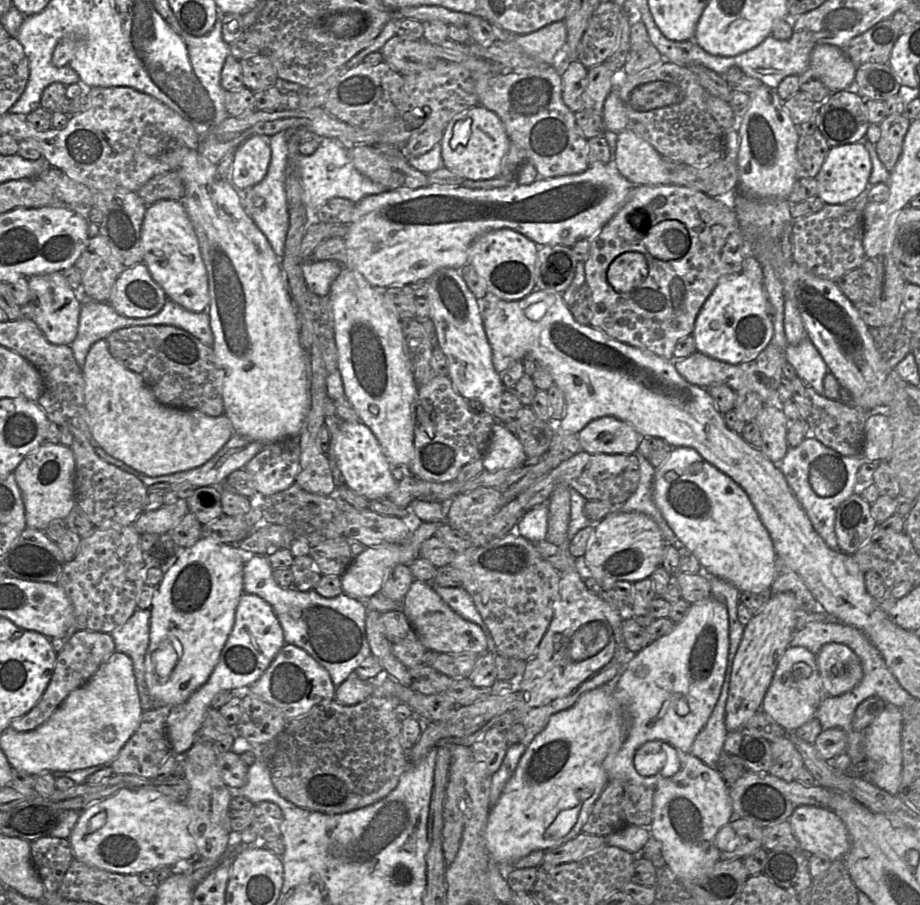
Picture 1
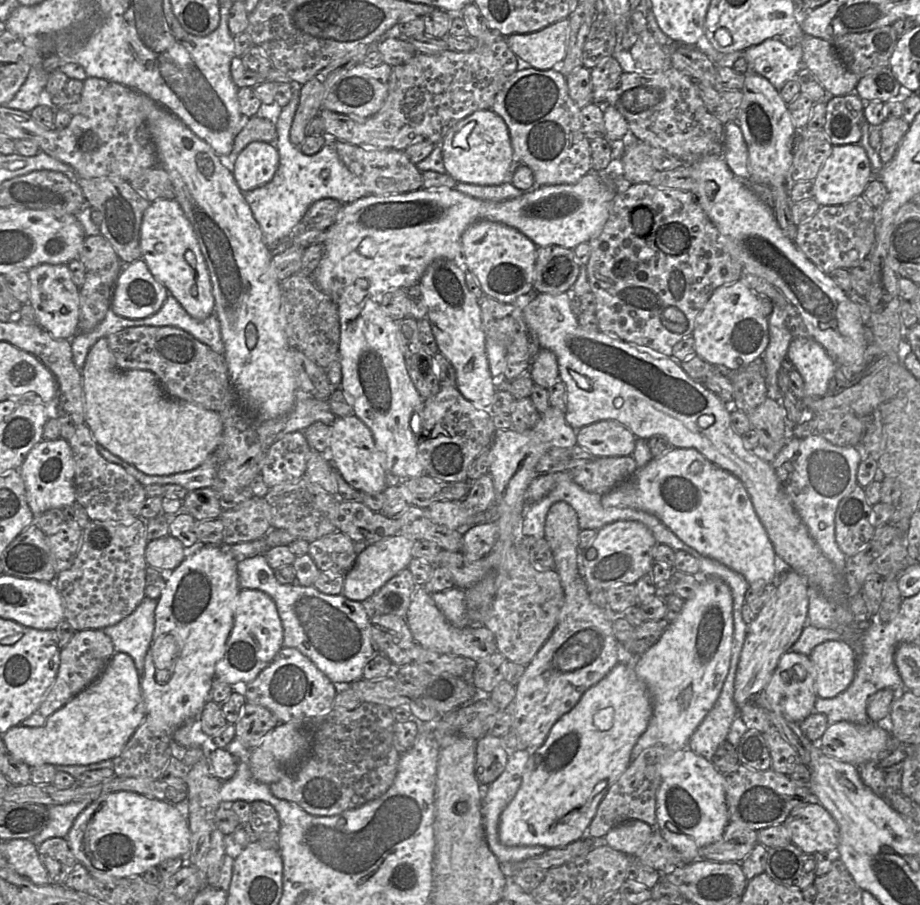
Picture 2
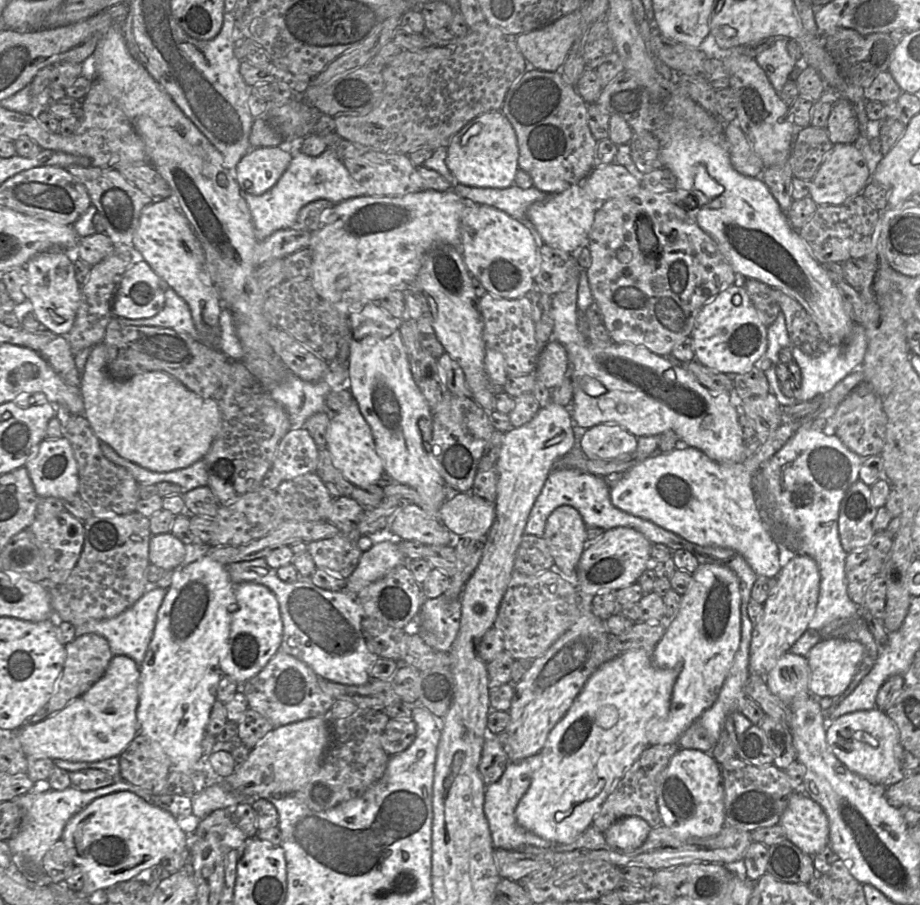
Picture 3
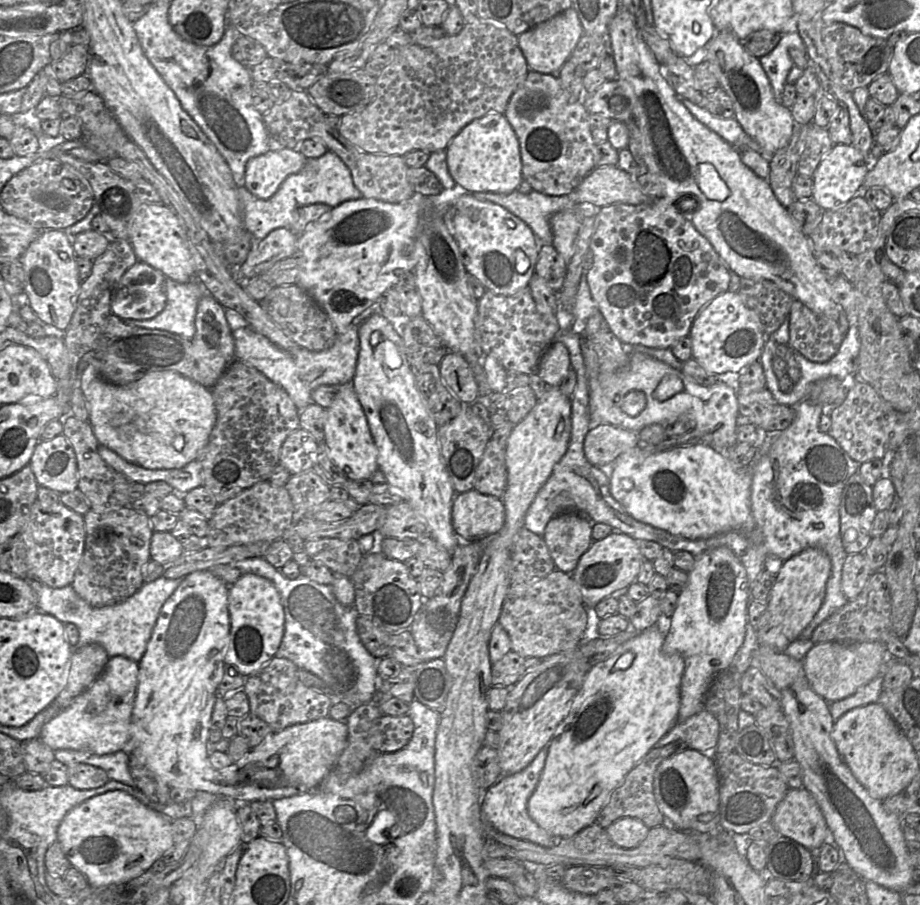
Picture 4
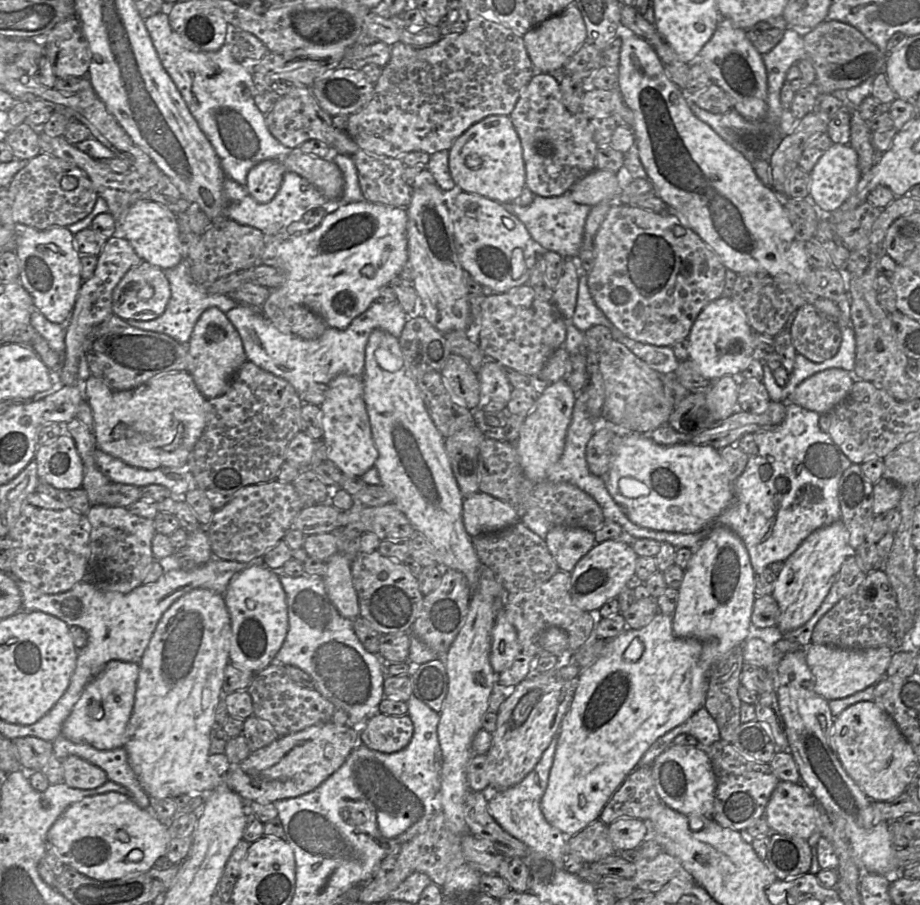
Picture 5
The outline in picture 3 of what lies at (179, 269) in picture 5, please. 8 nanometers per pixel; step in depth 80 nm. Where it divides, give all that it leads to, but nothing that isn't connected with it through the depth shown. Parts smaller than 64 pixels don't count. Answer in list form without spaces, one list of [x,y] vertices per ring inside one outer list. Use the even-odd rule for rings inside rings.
[[[165,286],[165,303],[158,314],[151,318],[127,319],[117,317],[121,325],[126,326],[152,326],[171,328],[179,333],[186,333],[194,340],[202,341],[200,334],[194,326],[188,304],[172,288]]]

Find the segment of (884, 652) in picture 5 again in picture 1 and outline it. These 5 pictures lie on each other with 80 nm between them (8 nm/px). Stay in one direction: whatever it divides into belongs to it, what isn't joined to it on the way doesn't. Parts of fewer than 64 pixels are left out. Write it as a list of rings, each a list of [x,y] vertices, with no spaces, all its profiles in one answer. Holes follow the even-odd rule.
[[[827,643],[816,654],[825,696],[840,696],[852,690],[863,678],[859,657],[848,646]]]

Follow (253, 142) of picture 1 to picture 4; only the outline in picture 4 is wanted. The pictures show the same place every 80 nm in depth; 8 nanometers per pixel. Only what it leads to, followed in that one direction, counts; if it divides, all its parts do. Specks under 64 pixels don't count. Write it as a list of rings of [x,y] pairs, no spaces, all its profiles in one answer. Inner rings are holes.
[[[279,148],[251,158],[245,169],[243,185],[257,198],[266,200],[272,197],[282,182],[291,174],[299,172],[306,157],[298,149]]]

